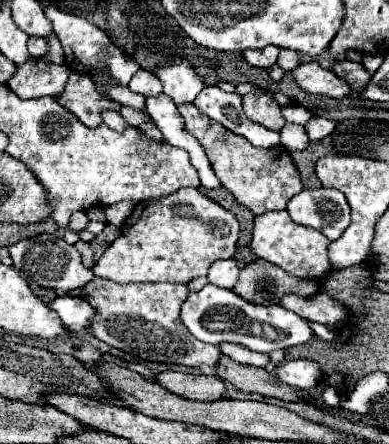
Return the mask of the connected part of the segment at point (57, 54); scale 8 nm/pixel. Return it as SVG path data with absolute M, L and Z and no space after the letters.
M48 36L48 44L50 44L50 52L44 58L54 62L54 64L62 64L64 62L64 50L62 50L58 38L56 36Z

